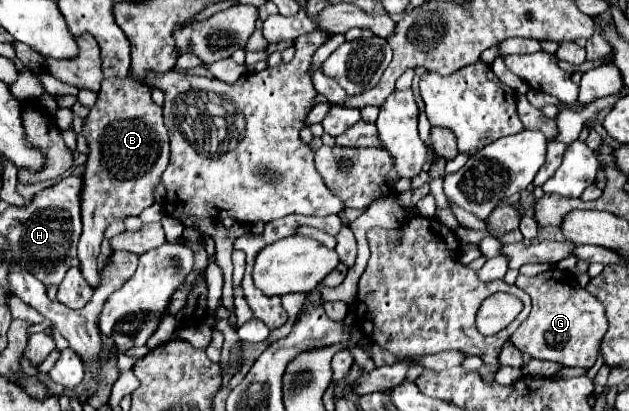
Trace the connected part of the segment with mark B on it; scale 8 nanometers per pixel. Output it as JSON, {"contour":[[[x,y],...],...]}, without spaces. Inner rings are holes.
{"contour":[[[132,77],[104,79],[102,89],[98,93],[98,101],[90,109],[90,115],[84,119],[84,137],[90,141],[88,143],[90,155],[86,161],[84,189],[82,189],[84,231],[78,243],[78,259],[80,259],[80,271],[92,289],[96,289],[102,281],[96,261],[100,255],[100,241],[104,237],[106,227],[112,221],[124,221],[126,217],[140,215],[146,207],[150,207],[154,203],[154,197],[152,197],[154,187],[160,183],[160,177],[168,165],[168,157],[170,157],[168,129],[164,127],[164,121],[162,121],[162,107],[158,107],[150,95],[152,91]]]}

